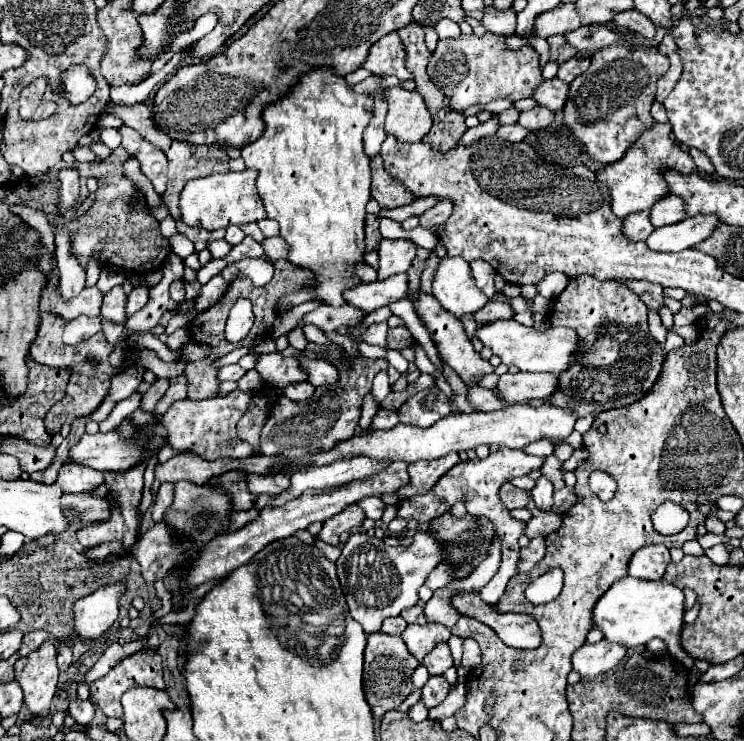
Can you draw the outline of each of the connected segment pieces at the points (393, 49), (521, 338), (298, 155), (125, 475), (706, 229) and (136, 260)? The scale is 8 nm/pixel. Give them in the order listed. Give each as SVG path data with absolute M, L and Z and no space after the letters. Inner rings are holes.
M397 33L385 35L371 45L369 55L363 63L365 69L379 75L395 75L397 79L413 79L413 75L405 67L405 51L401 47L401 39Z
M499 319L493 323L479 325L475 331L477 339L491 349L493 355L501 359L503 365L515 365L519 371L549 371L559 373L565 371L577 353L577 333L569 327L549 327L545 331L537 331L533 327L523 327L517 321Z
M315 67L297 77L289 93L263 107L263 135L241 149L241 157L249 169L257 169L257 193L265 205L267 217L275 219L281 227L281 237L291 245L289 261L307 267L315 273L311 285L317 289L317 299L327 305L345 305L343 291L355 287L361 279L353 273L353 263L361 261L365 251L363 225L365 205L371 199L371 167L369 157L363 153L363 131L373 117L373 99L367 93L355 93L345 77L337 75L333 67ZM321 279L333 279L333 285L321 287Z
M147 455L145 461L133 465L127 471L103 471L105 485L109 487L107 499L111 503L111 515L105 521L95 521L95 523L83 525L81 529L75 531L75 537L77 537L79 545L85 547L85 551L95 549L101 543L111 543L111 541L121 541L125 545L125 549L133 547L133 543L139 537L139 523L141 523L139 505L141 505L141 493L143 493L143 473L145 473L145 467L149 463L149 457L151 455Z
M695 215L693 219L683 219L673 225L657 227L647 237L647 247L657 253L679 253L709 237L717 223L717 217L713 215Z
M117 147L107 159L101 163L79 163L81 177L95 177L99 181L99 189L95 193L95 203L89 207L85 215L79 219L65 223L63 217L57 215L55 207L49 219L53 233L57 229L65 229L71 235L71 251L77 257L79 265L85 269L91 259L95 259L103 267L117 267L133 273L155 271L163 265L167 255L171 253L169 243L161 237L160 223L147 215L143 205L133 205L133 199L143 199L143 193L123 175L123 163L129 159L129 153L123 147Z

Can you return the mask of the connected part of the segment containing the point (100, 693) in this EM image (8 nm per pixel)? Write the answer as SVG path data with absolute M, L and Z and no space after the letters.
M143 649L135 655L125 657L123 661L119 661L103 679L97 679L95 683L91 683L91 695L89 699L107 715L107 717L123 717L123 707L121 707L121 695L131 689L131 687L157 687L157 689L165 689L165 681L163 681L163 667L161 667L161 655L153 649Z

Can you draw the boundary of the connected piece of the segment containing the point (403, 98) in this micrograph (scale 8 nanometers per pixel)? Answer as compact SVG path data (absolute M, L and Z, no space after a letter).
M401 87L385 89L389 113L385 119L385 131L399 141L417 143L431 129L431 115L417 91L405 91Z

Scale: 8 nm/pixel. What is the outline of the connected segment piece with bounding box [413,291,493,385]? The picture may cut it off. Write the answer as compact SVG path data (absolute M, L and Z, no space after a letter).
M419 291L419 293L415 295L415 299L413 299L413 307L415 307L415 311L417 311L421 323L427 327L427 331L429 331L429 335L431 335L431 339L433 339L433 343L435 343L439 355L441 355L441 359L443 359L467 385L475 385L481 375L487 375L487 373L493 371L493 367L489 365L489 361L481 359L481 355L475 353L473 345L469 343L469 339L467 339L467 335L465 335L465 329L463 329L461 321L459 321L453 313L445 311L445 309L437 303L437 299L433 299L433 295L427 295L427 293Z

